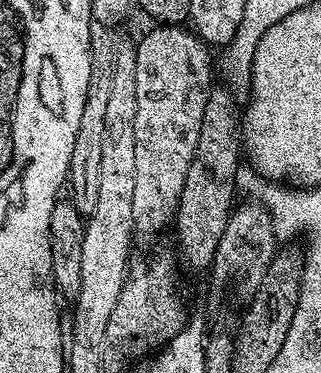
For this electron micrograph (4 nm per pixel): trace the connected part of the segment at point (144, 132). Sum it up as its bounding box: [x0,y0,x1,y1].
[133,25,213,239]

